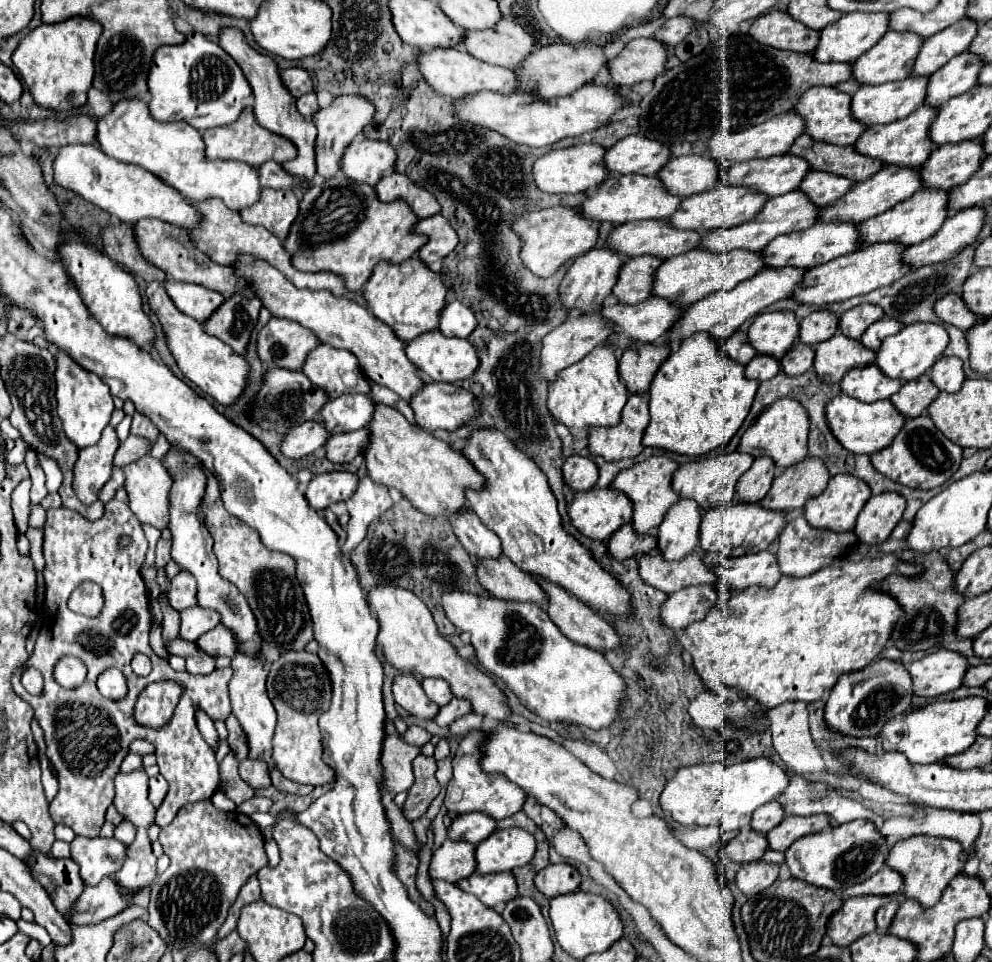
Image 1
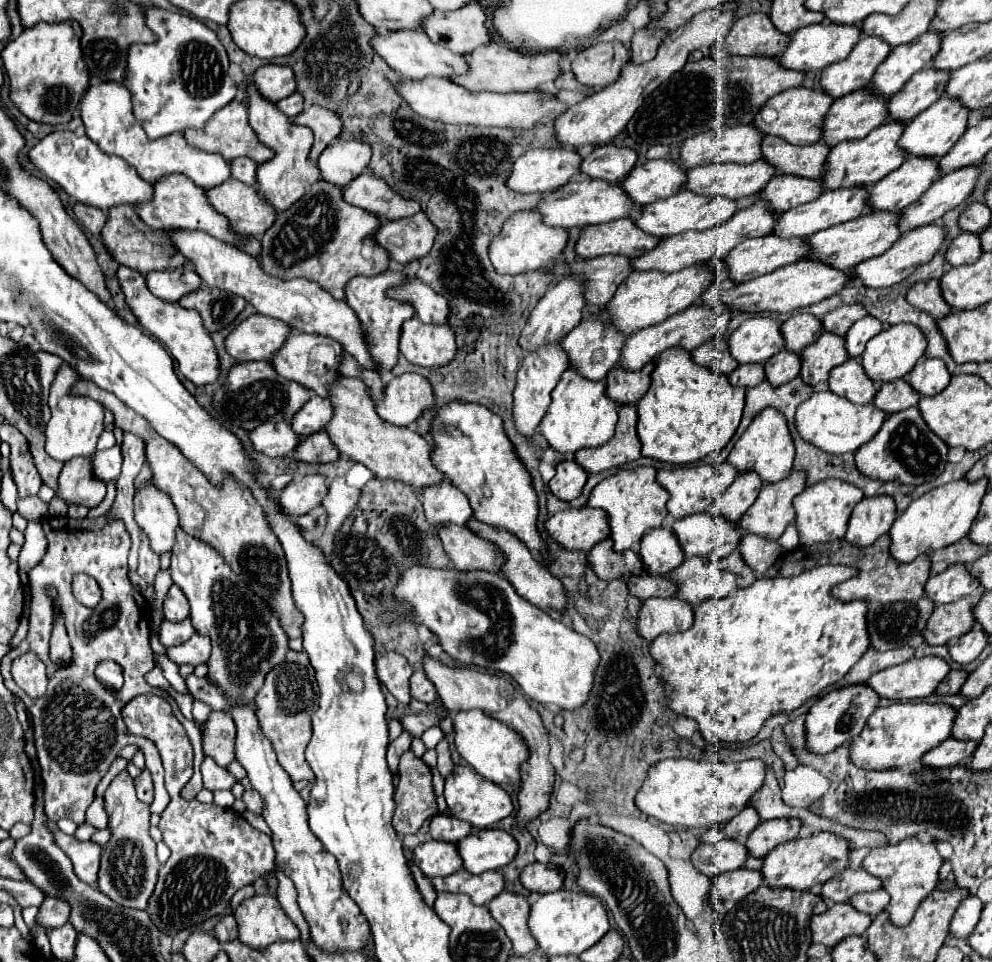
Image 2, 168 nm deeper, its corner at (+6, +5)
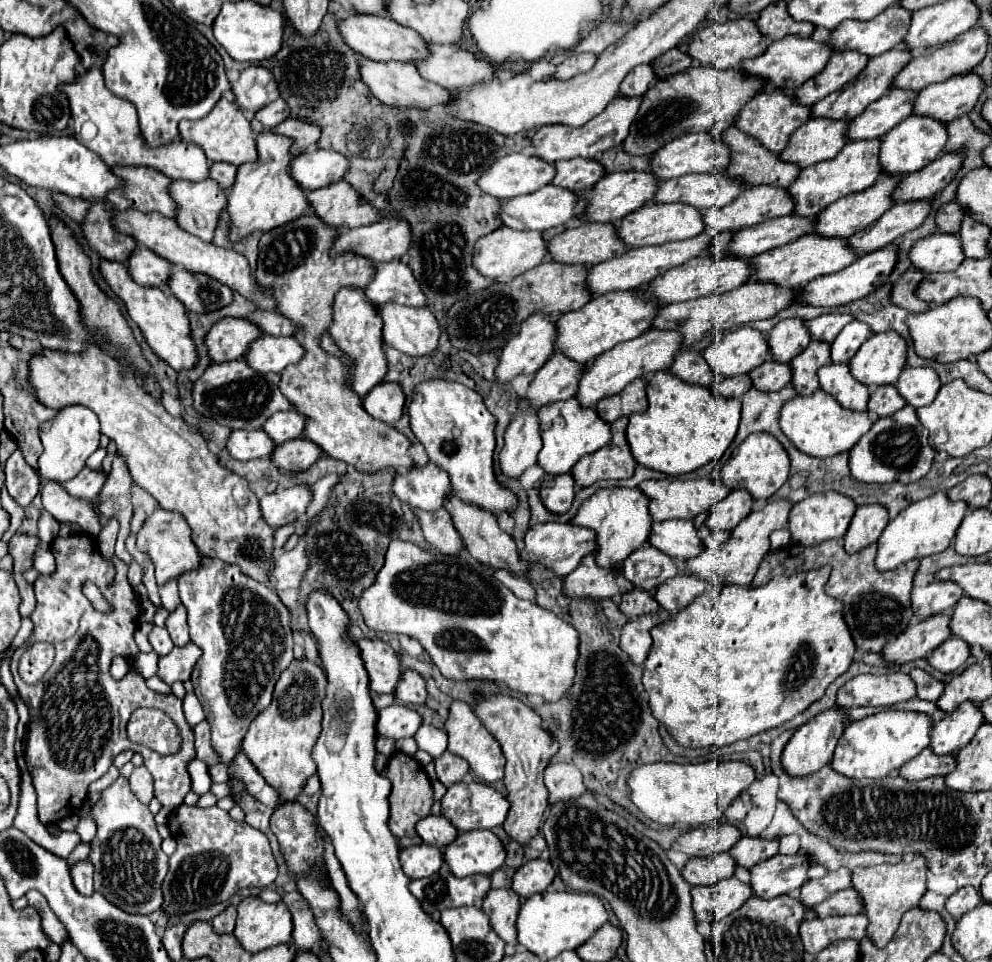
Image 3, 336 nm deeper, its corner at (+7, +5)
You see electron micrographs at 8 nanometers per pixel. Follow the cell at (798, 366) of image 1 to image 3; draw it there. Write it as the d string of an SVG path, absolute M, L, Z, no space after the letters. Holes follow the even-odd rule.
M766 361L758 369L750 373L752 387L758 391L780 391L792 381L792 369L790 365L778 363L778 361Z

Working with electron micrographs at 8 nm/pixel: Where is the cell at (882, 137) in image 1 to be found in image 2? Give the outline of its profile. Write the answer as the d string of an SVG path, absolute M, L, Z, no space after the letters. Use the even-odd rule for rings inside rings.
M885 121L881 127L873 129L867 137L859 141L841 141L835 145L827 159L827 173L823 177L825 189L851 187L851 185L873 185L879 179L887 177L891 171L899 169L899 165L907 159L899 149L899 137L903 135L905 125L895 125L895 121Z

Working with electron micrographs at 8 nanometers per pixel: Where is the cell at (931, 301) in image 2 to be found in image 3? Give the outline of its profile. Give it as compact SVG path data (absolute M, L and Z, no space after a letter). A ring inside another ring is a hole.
M910 267L894 285L892 285L892 291L890 291L890 301L894 301L894 305L910 311L910 313L924 313L928 311L928 303L926 301L920 301L914 291L918 287L918 283L922 281L924 273Z

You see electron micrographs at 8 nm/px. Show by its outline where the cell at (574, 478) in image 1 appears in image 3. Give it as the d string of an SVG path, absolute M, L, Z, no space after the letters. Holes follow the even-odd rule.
M570 473L546 477L540 487L540 499L552 513L566 513L574 499L574 479Z

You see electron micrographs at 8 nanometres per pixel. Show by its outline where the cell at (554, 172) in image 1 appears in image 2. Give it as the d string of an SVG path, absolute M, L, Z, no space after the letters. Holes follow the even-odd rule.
M531 149L513 165L507 185L517 193L547 193L567 185L579 173L583 157L575 149Z

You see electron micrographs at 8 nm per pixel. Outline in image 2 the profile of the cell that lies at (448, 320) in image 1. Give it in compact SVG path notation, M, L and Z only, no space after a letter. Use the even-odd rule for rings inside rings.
M417 277L407 281L403 287L389 291L389 297L409 301L423 323L447 323L447 313L451 313L447 299L435 293Z

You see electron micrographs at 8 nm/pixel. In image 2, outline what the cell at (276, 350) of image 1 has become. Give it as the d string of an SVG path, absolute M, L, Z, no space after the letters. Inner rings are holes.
M251 315L227 337L227 353L237 361L271 361L285 345L291 325L265 315Z

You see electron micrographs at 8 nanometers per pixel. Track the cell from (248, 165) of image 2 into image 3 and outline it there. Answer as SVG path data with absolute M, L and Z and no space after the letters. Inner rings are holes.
M212 163L210 165L210 179L214 179L222 189L230 189L236 181L236 165L230 163Z

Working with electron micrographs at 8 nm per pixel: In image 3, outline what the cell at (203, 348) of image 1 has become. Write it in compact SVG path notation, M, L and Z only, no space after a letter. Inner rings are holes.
M102 259L98 265L98 271L100 271L102 279L110 285L110 289L124 301L124 305L130 313L130 319L140 327L146 343L152 347L152 351L160 359L164 359L176 371L190 369L196 365L198 359L196 359L194 343L190 339L190 325L188 325L186 309L174 295L170 295L170 293L166 295L166 291L162 291L158 287L138 285L136 281L132 281L132 277L128 277L128 269L116 261Z

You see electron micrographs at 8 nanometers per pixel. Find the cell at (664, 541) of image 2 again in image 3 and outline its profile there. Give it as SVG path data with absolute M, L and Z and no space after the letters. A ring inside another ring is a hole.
M648 545L648 549L634 551L620 567L620 573L638 589L654 591L658 585L678 575L674 561L662 551Z

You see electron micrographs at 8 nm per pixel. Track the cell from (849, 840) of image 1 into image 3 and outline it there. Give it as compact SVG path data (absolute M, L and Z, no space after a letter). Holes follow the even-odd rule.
M774 855L750 869L750 887L760 899L774 899L808 881L806 855Z

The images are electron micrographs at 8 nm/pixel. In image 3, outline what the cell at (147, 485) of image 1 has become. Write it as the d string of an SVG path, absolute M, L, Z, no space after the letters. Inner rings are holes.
M156 509L152 515L146 517L140 533L138 533L138 549L146 551L156 567L156 581L158 585L166 585L170 579L178 579L182 573L198 569L202 561L192 537L190 527L182 519L180 513L172 513L166 509Z

